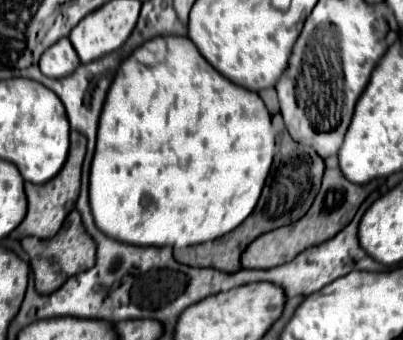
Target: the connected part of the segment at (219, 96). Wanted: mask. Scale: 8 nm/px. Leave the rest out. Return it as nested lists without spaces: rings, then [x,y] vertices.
[[[155,37],[123,61],[103,105],[89,181],[95,225],[107,237],[137,247],[191,247],[215,241],[251,215],[273,155],[275,133],[263,99],[219,75],[189,37]]]

